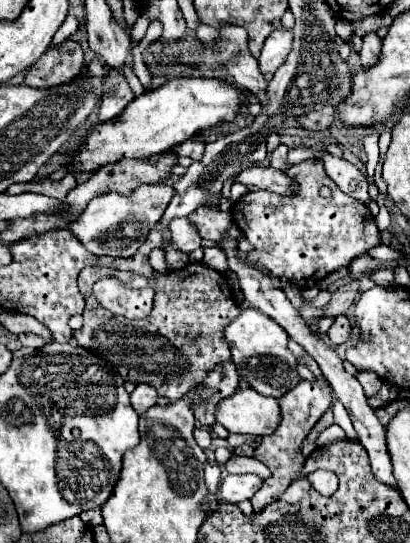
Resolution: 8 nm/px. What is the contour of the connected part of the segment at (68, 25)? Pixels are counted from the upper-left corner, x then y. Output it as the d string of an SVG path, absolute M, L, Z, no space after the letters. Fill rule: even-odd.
M67 17L67 19L65 19L65 23L61 25L61 29L55 33L55 37L53 37L53 41L51 41L49 49L55 49L55 45L69 41L69 39L73 37L73 33L75 33L75 31L77 31L77 21L75 21L73 17Z

